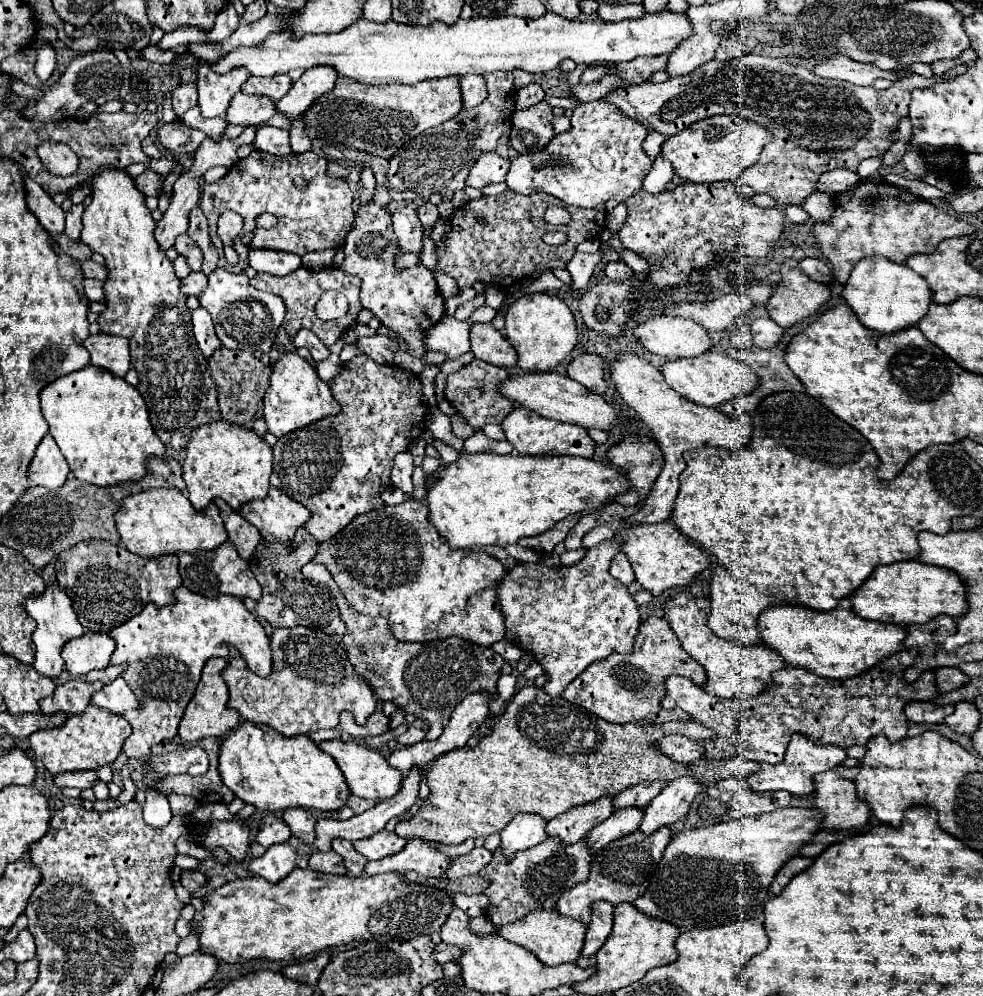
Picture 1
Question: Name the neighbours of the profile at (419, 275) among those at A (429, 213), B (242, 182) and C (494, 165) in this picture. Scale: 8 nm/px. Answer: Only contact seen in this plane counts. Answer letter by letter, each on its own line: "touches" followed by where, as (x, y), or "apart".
A: apart
B: touches (350, 230)
C: apart

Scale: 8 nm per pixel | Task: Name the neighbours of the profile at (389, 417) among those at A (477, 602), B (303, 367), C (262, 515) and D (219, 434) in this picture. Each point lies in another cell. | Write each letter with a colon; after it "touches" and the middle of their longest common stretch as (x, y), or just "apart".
A: touches (350, 522)
B: touches (320, 418)
C: touches (296, 501)
D: touches (272, 469)

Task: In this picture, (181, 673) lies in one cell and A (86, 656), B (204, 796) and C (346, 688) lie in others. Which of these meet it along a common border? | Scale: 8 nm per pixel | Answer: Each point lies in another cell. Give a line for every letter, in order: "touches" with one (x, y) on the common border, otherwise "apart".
A: touches (114, 650)
B: touches (161, 777)
C: touches (254, 672)

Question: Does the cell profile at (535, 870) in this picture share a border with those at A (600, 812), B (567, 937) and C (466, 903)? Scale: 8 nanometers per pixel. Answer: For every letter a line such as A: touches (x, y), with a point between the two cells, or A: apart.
A: touches (563, 843)
B: touches (526, 916)
C: touches (486, 903)

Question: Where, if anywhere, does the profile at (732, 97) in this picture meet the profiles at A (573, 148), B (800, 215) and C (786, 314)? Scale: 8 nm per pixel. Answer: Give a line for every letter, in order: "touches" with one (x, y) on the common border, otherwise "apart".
A: touches (626, 113)
B: touches (792, 204)
C: apart

